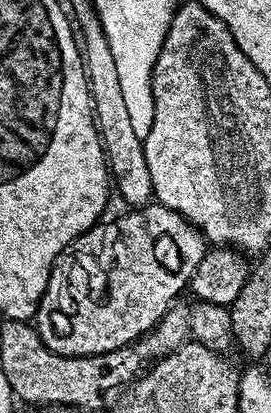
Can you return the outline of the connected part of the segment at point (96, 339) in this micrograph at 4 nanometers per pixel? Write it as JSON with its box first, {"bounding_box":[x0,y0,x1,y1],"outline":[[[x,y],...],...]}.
{"bounding_box":[32,204,208,356],"outline":[[[151,204],[141,209],[131,209],[126,213],[130,214],[122,214],[113,222],[99,221],[98,225],[81,234],[75,242],[67,246],[66,252],[56,259],[53,268],[50,269],[48,284],[44,288],[44,296],[40,300],[38,311],[34,313],[32,325],[38,331],[40,340],[46,347],[60,356],[92,356],[119,350],[122,346],[129,346],[130,343],[137,342],[139,338],[149,334],[158,325],[159,320],[177,303],[174,301],[177,300],[178,293],[189,287],[190,279],[194,277],[200,260],[204,260],[208,249],[206,237],[203,236],[202,231],[196,229],[191,222],[187,222],[186,218],[180,216],[176,211],[168,209],[167,206]]]}

